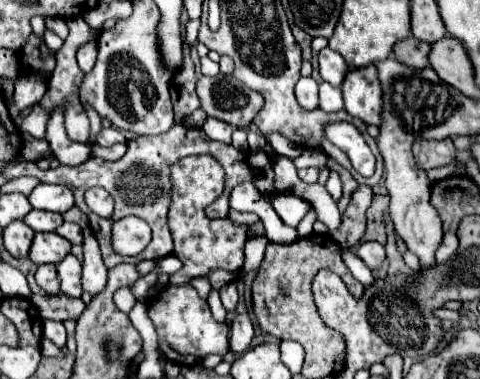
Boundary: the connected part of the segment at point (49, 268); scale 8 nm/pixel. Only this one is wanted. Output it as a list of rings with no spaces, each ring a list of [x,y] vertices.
[[[49,263],[39,265],[39,269],[37,269],[37,273],[35,273],[35,279],[37,279],[39,287],[45,289],[49,295],[59,293],[59,279],[57,279],[57,269],[55,269],[55,265],[49,265]]]

